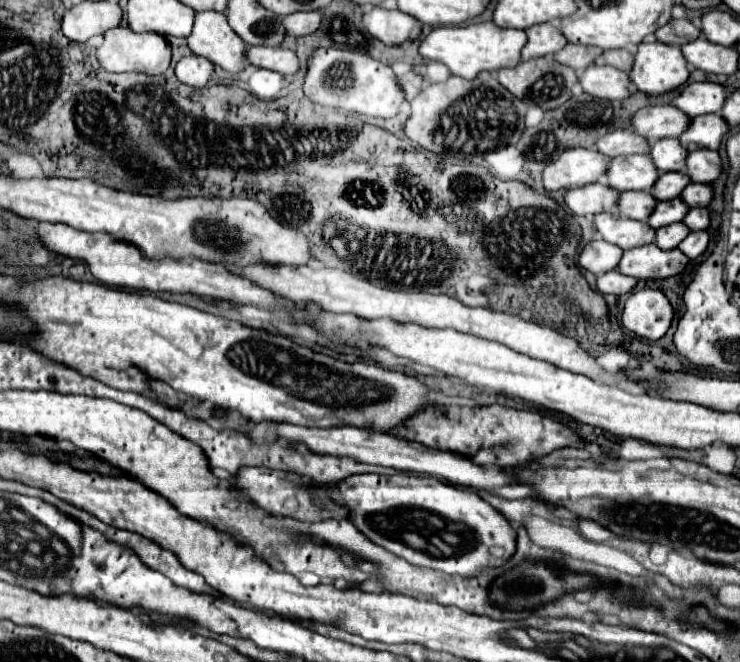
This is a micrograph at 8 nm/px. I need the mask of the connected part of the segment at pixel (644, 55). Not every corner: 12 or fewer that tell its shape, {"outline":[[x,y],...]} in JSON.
{"outline":[[641,43],[629,79],[647,95],[683,85],[689,77],[679,47]]}

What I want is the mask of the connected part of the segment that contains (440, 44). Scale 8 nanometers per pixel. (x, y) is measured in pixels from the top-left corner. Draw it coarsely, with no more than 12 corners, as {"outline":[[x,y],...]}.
{"outline":[[493,21],[435,27],[425,61],[475,79],[519,63],[525,31]]}

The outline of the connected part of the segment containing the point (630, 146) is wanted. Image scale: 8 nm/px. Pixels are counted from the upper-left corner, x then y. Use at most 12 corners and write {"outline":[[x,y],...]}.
{"outline":[[631,129],[597,137],[595,147],[607,157],[649,153],[649,143]]}

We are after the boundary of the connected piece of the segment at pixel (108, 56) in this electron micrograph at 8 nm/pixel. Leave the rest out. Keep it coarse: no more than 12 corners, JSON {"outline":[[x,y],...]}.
{"outline":[[119,25],[97,59],[109,73],[161,75],[171,47],[159,33]]}

